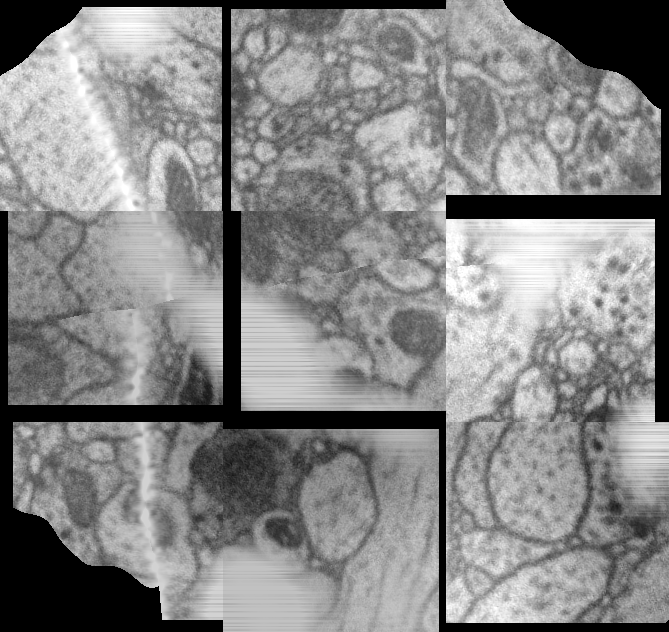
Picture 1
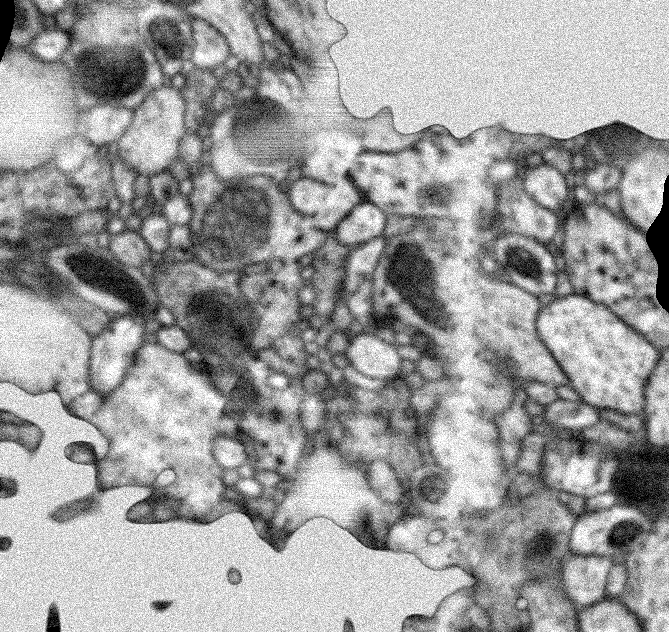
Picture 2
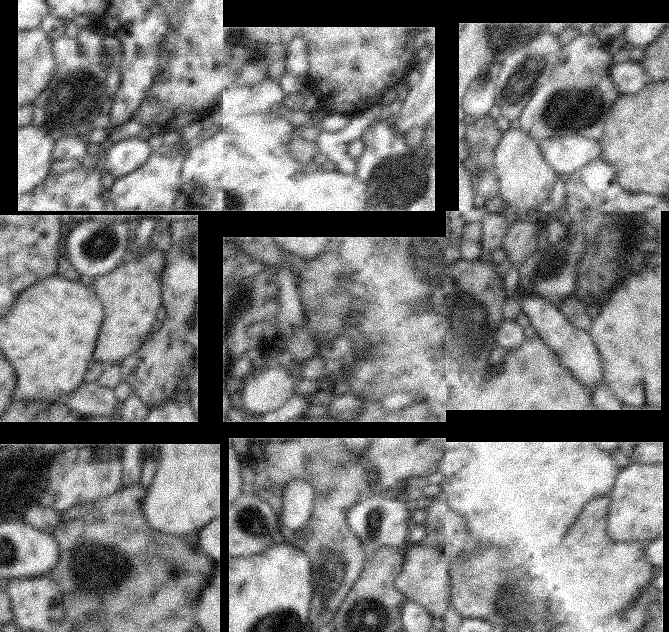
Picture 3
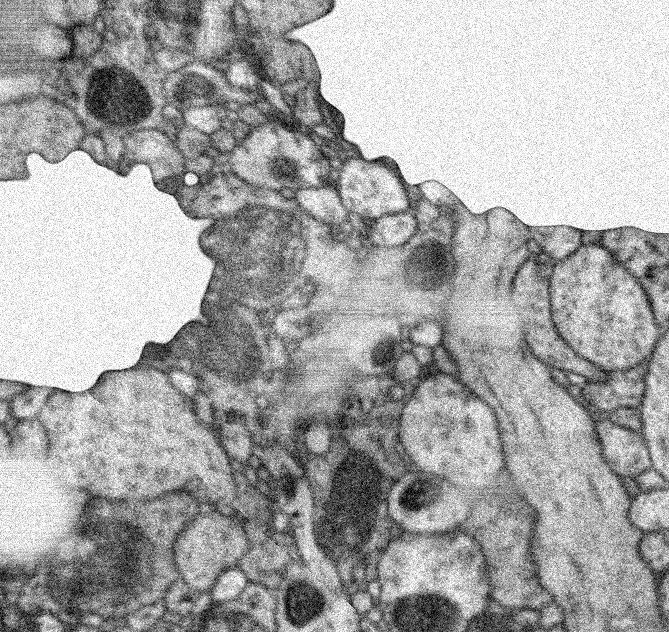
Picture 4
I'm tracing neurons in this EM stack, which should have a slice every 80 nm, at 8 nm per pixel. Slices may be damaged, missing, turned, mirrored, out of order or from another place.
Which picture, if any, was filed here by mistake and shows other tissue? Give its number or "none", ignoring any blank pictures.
none

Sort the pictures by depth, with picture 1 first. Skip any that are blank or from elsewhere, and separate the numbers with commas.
1, 4, 2, 3

